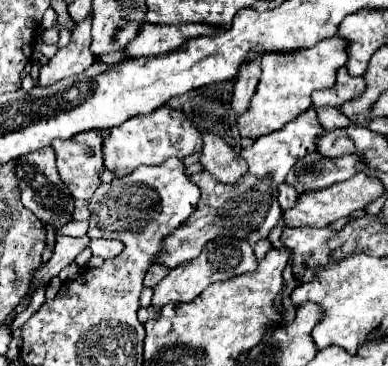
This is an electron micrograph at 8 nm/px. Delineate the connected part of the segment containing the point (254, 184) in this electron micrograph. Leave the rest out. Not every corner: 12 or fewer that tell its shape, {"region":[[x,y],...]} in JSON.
{"region":[[317,108],[241,150],[235,186],[207,172],[197,210],[154,263],[175,268],[217,236],[267,238],[277,186],[325,128]]}

